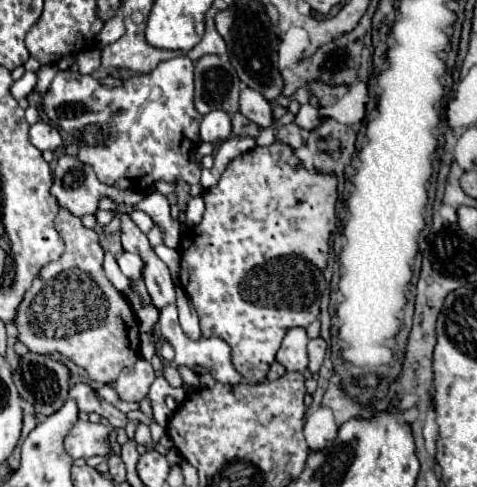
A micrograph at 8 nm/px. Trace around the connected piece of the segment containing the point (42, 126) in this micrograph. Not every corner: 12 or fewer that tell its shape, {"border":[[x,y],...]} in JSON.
{"border":[[42,120],[30,126],[30,142],[38,150],[62,144],[58,130]]}

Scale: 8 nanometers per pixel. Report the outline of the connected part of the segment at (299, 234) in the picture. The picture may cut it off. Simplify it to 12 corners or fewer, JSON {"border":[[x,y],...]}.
{"border":[[234,158],[180,242],[204,338],[264,384],[320,314],[338,178]]}

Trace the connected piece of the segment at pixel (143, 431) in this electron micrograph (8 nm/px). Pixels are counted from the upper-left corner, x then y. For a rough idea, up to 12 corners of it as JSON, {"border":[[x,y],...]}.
{"border":[[138,424],[134,440],[148,450],[152,448],[150,428]]}

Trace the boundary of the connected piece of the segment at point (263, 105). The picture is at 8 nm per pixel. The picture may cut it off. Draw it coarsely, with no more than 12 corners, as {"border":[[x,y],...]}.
{"border":[[248,86],[240,92],[240,112],[260,128],[272,124],[272,108]]}

